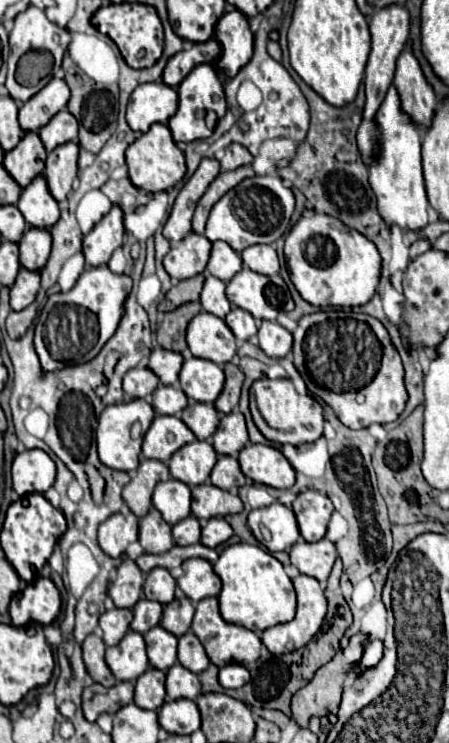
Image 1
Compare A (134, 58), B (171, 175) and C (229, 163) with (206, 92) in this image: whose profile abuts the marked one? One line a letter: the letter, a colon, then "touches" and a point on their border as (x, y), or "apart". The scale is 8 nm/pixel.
A: apart
B: touches (171, 134)
C: apart

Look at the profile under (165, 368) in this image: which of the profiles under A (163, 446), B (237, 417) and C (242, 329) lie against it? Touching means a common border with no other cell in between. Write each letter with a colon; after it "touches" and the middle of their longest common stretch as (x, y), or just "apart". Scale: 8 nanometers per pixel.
A: apart
B: apart
C: apart

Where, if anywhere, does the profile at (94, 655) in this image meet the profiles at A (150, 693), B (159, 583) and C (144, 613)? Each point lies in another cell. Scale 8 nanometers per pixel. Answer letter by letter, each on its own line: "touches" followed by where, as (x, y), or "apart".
A: apart
B: apart
C: apart

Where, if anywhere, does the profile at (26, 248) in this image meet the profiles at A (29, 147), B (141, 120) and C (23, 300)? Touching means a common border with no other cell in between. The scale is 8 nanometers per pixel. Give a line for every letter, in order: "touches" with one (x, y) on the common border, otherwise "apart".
A: apart
B: apart
C: touches (29, 270)

